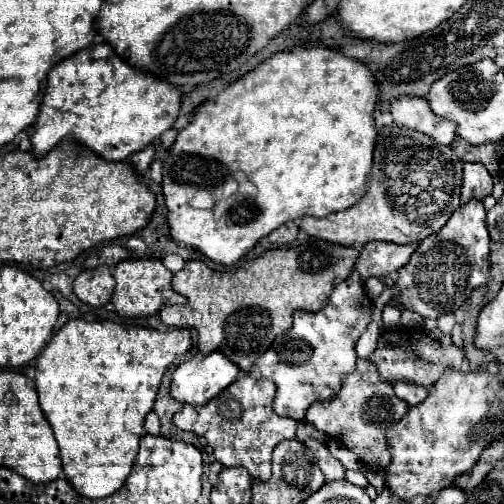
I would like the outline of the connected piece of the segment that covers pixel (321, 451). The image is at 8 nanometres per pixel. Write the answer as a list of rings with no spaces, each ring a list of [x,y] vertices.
[[[307,440],[307,448],[315,454],[315,460],[317,460],[319,468],[325,474],[327,480],[343,480],[345,478],[343,464],[329,454],[329,450],[327,450],[325,444],[321,444],[317,440]]]

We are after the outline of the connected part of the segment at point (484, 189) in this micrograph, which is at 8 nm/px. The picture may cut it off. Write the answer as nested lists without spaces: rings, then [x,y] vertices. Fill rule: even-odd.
[[[463,162],[463,186],[461,186],[463,204],[471,198],[481,200],[483,196],[491,194],[491,188],[493,188],[493,180],[483,164]]]

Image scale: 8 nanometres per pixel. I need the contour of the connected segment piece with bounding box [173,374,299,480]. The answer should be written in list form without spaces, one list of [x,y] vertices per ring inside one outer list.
[[[241,374],[231,386],[227,386],[223,392],[219,392],[213,400],[209,400],[207,404],[195,408],[195,406],[183,406],[175,416],[173,416],[173,424],[181,430],[189,430],[195,432],[197,436],[203,436],[209,446],[213,448],[215,458],[225,466],[225,468],[237,468],[243,466],[247,468],[247,472],[253,478],[259,480],[269,480],[271,478],[271,452],[273,448],[287,438],[295,438],[295,430],[297,424],[293,418],[287,416],[279,416],[273,412],[273,398],[275,398],[275,384],[271,380],[255,380],[249,374]]]

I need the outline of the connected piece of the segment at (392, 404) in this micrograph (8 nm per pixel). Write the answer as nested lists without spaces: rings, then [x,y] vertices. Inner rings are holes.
[[[361,358],[357,362],[357,370],[345,378],[343,388],[335,398],[313,402],[309,406],[305,422],[313,424],[319,432],[335,438],[347,450],[355,452],[363,464],[377,470],[385,470],[391,462],[385,434],[393,424],[397,424],[405,416],[407,410],[409,410],[407,402],[393,396],[393,386],[381,380],[373,362],[369,358]]]

